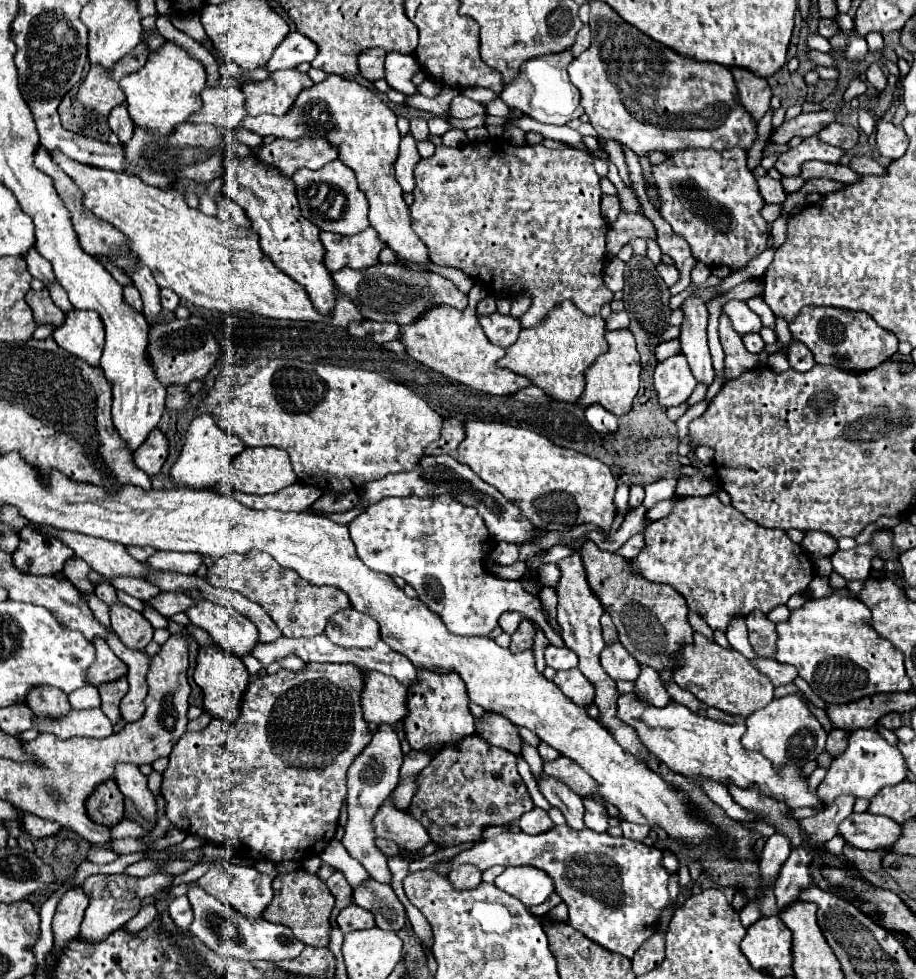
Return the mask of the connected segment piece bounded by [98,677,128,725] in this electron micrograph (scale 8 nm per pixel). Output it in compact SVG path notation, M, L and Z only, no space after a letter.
M122 677L122 679L114 681L114 683L104 683L104 685L98 687L98 691L100 691L100 699L102 699L100 709L112 721L112 725L116 725L120 721L120 709L118 709L118 705L120 705L122 697L128 691L126 677Z

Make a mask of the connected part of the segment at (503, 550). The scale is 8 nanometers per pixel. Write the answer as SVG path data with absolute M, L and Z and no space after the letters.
M498 543L494 547L494 551L490 553L490 559L500 563L500 565L512 565L514 561L518 561L518 545L514 545L514 543Z

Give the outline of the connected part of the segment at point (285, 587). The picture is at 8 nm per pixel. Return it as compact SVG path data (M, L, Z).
M232 553L228 557L220 557L208 567L206 579L214 587L224 585L230 591L240 591L246 599L262 605L262 609L272 617L284 637L322 635L328 617L338 613L340 609L350 607L348 595L344 591L308 585L308 581L296 577L292 569L284 569L280 563L272 561L268 553Z

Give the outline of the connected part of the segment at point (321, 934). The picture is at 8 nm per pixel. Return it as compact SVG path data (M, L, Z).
M298 869L294 873L278 875L272 883L274 887L274 899L264 911L264 919L270 923L280 923L292 929L294 937L300 939L304 945L312 947L328 947L330 943L330 913L334 907L334 895L326 887L324 881L320 881L316 875L306 873L304 869Z

